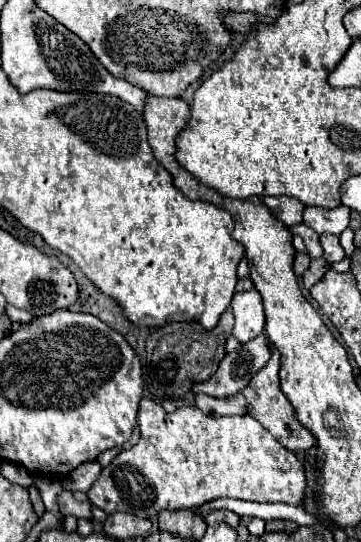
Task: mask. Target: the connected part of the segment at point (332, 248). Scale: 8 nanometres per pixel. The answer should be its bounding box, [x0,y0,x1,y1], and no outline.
[321,235,345,263]

